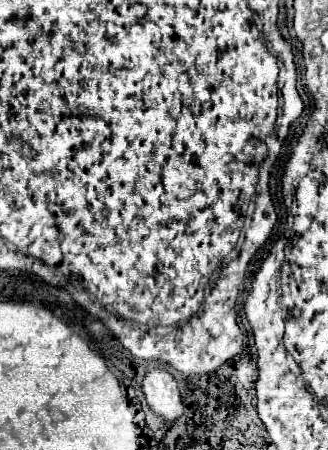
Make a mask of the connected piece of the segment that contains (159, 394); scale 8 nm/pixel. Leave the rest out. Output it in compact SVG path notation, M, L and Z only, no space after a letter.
M156 368L144 376L142 390L148 406L154 414L174 424L184 414L184 404L178 392L174 376L162 368Z

